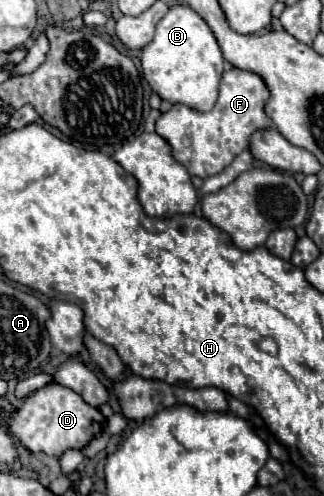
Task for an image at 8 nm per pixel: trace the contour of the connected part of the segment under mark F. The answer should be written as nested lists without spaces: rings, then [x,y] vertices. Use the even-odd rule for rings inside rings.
[[[228,69],[222,73],[220,93],[212,111],[196,113],[184,105],[172,105],[172,109],[162,113],[156,121],[156,133],[166,139],[166,143],[172,147],[172,157],[182,163],[190,175],[206,179],[220,173],[232,163],[234,155],[248,149],[250,135],[254,131],[272,127],[270,117],[264,113],[268,97],[270,89],[258,73]]]

